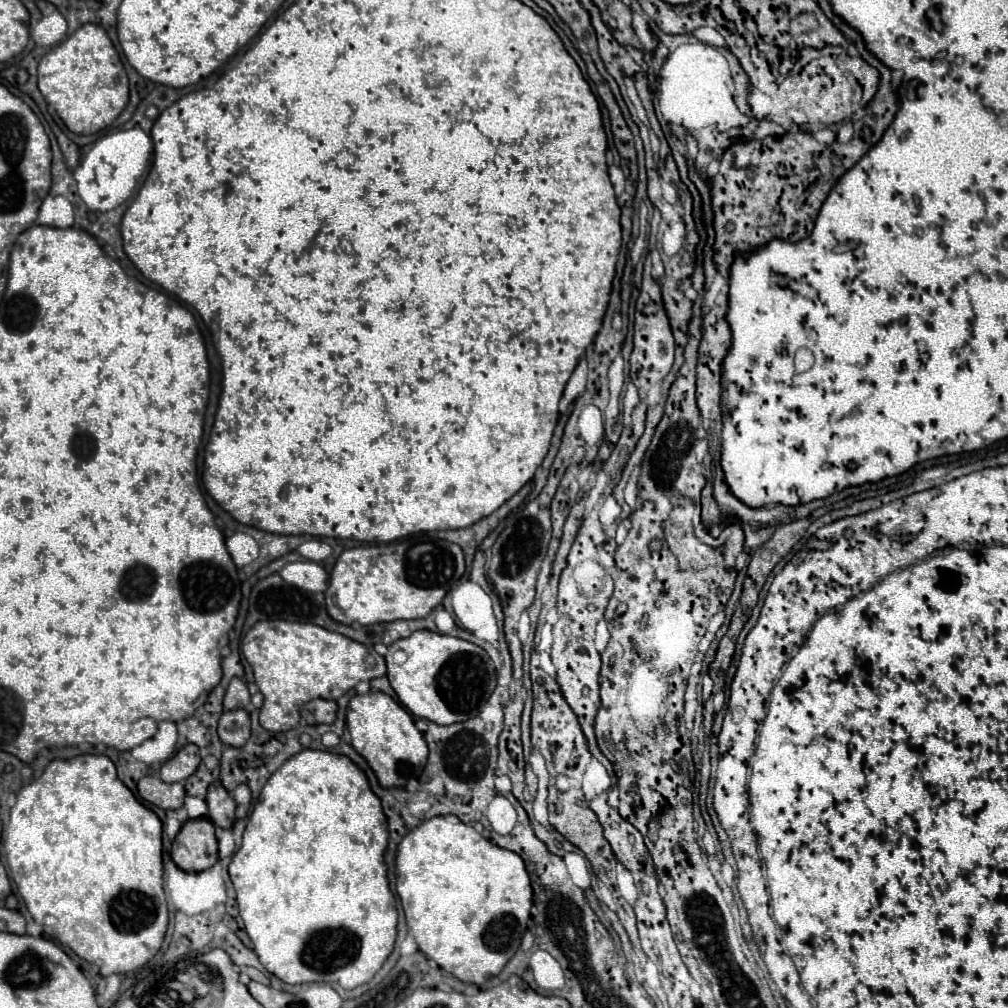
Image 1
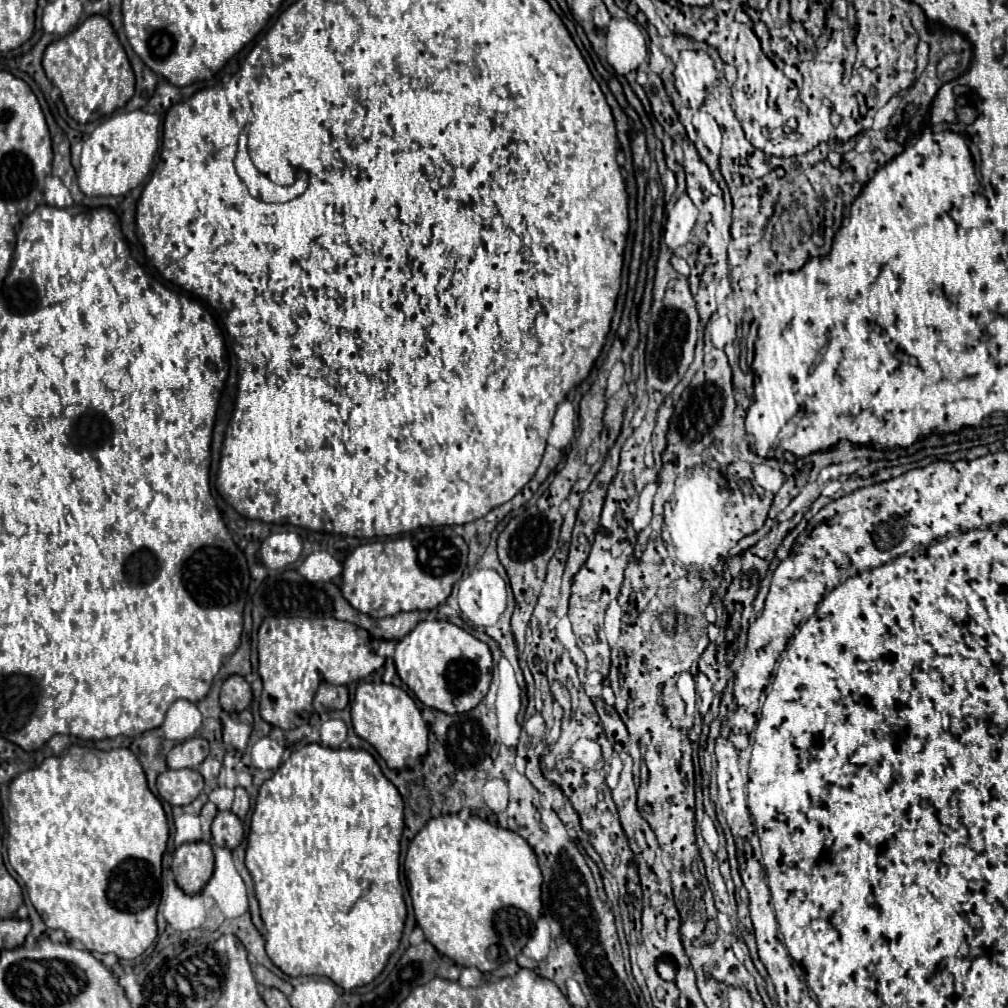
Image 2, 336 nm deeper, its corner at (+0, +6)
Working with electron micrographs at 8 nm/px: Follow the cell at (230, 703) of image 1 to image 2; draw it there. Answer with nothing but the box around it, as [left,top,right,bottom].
[220,676,252,712]

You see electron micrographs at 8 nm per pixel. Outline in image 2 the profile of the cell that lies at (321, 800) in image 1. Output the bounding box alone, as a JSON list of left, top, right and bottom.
[246,744,406,990]

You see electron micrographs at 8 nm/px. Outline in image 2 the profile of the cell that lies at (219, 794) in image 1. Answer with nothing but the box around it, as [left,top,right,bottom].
[212,810,244,850]

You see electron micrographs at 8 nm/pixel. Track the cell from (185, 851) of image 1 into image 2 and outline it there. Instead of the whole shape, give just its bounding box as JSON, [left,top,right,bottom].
[172,842,214,894]

